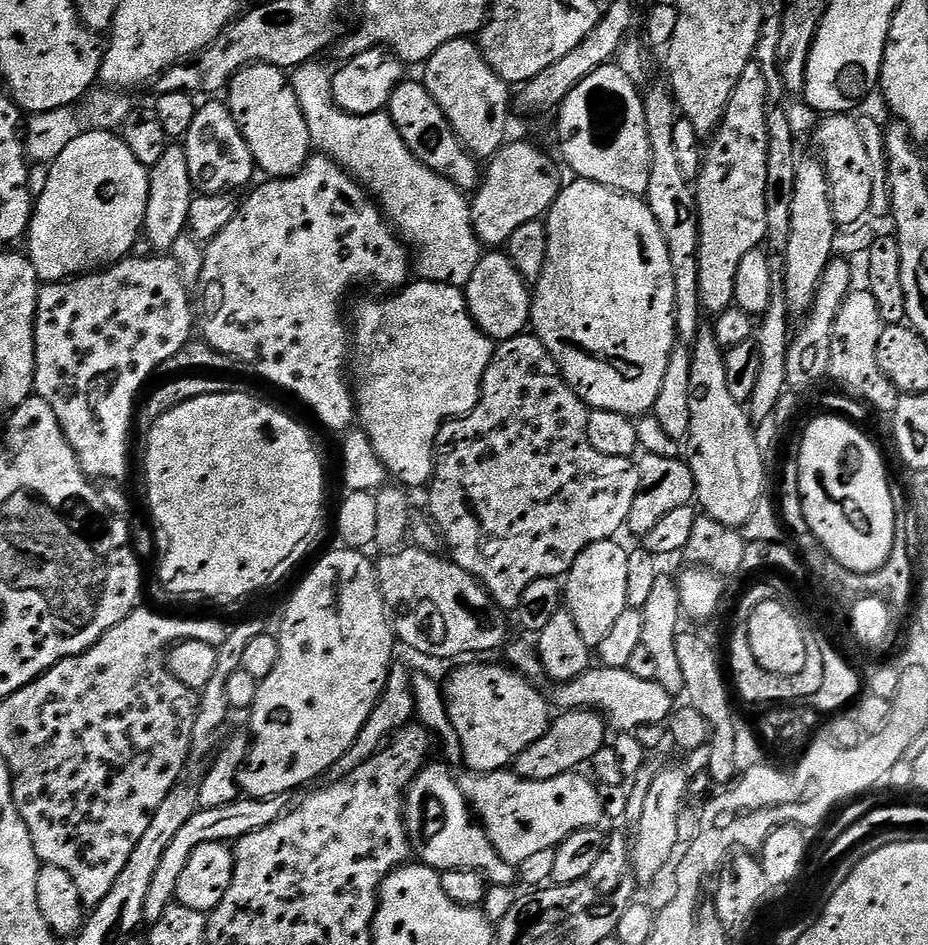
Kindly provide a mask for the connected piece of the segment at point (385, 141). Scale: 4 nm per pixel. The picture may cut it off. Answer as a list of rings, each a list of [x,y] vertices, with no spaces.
[[[306,62],[293,69],[289,75],[289,87],[296,91],[296,97],[302,106],[313,149],[340,165],[379,204],[384,219],[392,225],[400,239],[410,245],[414,253],[414,272],[419,279],[449,284],[461,290],[467,289],[474,274],[474,266],[478,266],[482,255],[482,245],[472,225],[469,197],[461,189],[455,188],[449,180],[418,162],[418,158],[414,158],[387,111],[365,116],[351,116],[349,112],[342,111],[332,97],[331,75],[320,76],[320,69],[324,66],[319,63],[317,68],[308,68]]]

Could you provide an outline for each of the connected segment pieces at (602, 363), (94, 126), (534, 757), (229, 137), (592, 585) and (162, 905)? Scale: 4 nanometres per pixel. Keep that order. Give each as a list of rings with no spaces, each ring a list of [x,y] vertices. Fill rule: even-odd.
[[[573,179],[573,184],[565,183],[556,196],[556,201],[546,213],[548,229],[548,245],[546,246],[546,266],[539,280],[534,284],[532,296],[531,331],[546,346],[546,350],[560,367],[564,381],[584,400],[592,410],[614,410],[614,414],[622,414],[639,418],[651,413],[662,390],[663,378],[666,375],[670,354],[678,347],[676,334],[676,315],[674,314],[674,274],[670,266],[670,254],[666,250],[666,238],[662,238],[662,230],[658,230],[658,222],[654,222],[654,214],[650,214],[647,199],[629,196],[628,193],[615,188],[608,188],[593,180]]]
[[[93,91],[79,107],[69,106],[49,112],[31,113],[27,117],[26,127],[22,132],[24,150],[29,161],[51,166],[58,158],[58,154],[62,154],[62,150],[66,150],[66,146],[70,146],[70,142],[74,142],[74,138],[97,130],[116,132],[123,129],[126,118],[130,118],[132,113],[134,101],[128,97],[131,95],[125,94],[123,91],[104,91],[106,92]]]
[[[573,708],[559,713],[560,717],[553,719],[548,725],[546,734],[538,738],[522,754],[518,754],[514,761],[514,771],[523,780],[545,780],[546,778],[558,778],[567,772],[575,772],[583,769],[598,750],[605,747],[604,732],[606,733],[606,721],[599,712],[586,708]]]
[[[216,98],[209,100],[212,100],[209,104],[197,107],[194,122],[190,122],[190,130],[182,137],[192,187],[200,194],[228,194],[236,190],[232,188],[247,189],[253,183],[252,172],[257,171],[250,146],[246,146],[246,138],[242,138],[227,103],[219,104]]]
[[[615,539],[594,542],[574,562],[562,584],[562,596],[566,610],[582,634],[582,642],[590,650],[599,649],[602,638],[614,627],[614,621],[629,608],[626,602],[626,558],[627,547],[616,544]]]
[[[283,792],[281,796],[271,796],[268,800],[240,798],[235,804],[200,808],[196,811],[190,818],[190,822],[186,822],[186,826],[182,826],[182,830],[178,830],[178,834],[174,834],[166,854],[162,854],[162,862],[158,865],[154,879],[150,882],[150,890],[146,893],[144,924],[148,926],[156,924],[158,918],[162,918],[162,914],[166,914],[168,907],[174,903],[178,878],[182,878],[182,870],[186,870],[186,866],[190,862],[190,854],[194,854],[194,850],[198,850],[198,846],[235,842],[241,840],[246,834],[266,830],[266,826],[278,822],[278,818],[285,816],[293,806],[293,793]]]

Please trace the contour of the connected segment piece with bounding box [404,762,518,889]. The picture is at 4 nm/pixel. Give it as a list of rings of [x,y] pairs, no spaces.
[[[442,762],[440,764],[427,763],[421,768],[418,775],[412,780],[405,793],[404,801],[404,828],[407,830],[408,841],[413,853],[419,857],[421,863],[436,871],[446,869],[474,869],[483,873],[489,885],[506,886],[515,889],[518,884],[517,865],[508,864],[493,850],[493,844],[483,827],[474,819],[470,805],[461,792],[459,781],[448,771],[449,767]]]

